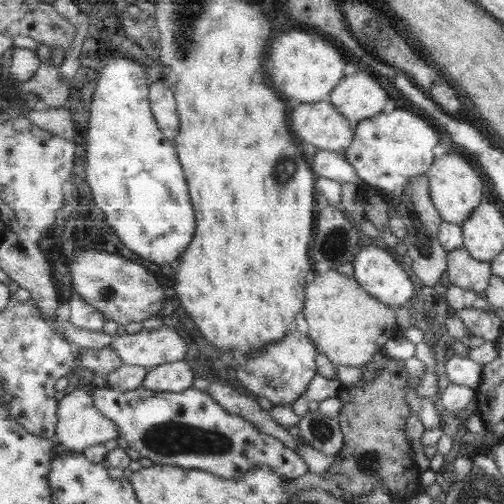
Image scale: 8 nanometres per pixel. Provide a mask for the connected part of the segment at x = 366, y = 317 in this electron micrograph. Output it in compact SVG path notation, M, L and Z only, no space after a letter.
M338 270L315 272L314 281L306 285L304 317L308 323L308 336L315 341L319 352L327 355L335 364L362 366L375 361L388 340L399 337L402 331L397 324L396 308L371 295L355 277L350 278Z

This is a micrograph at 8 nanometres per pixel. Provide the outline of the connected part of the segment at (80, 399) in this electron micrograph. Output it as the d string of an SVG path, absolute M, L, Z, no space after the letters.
M92 384L87 385L87 387L77 387L60 400L57 410L60 422L55 439L67 450L83 452L86 448L103 444L107 440L113 440L120 436L120 429L116 426L116 422L111 417L103 415L95 407L95 397L93 397L95 388L96 386Z

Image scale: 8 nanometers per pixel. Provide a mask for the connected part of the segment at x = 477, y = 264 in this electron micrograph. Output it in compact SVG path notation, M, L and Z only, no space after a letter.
M464 247L448 253L446 273L449 285L475 291L480 295L484 295L494 276L491 262L477 260Z

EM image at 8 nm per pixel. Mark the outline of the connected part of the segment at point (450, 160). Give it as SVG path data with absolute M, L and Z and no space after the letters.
M445 154L434 161L432 168L428 171L430 176L431 198L437 206L443 221L458 225L466 222L472 213L483 204L485 200L485 180L477 172L477 168L461 154Z

